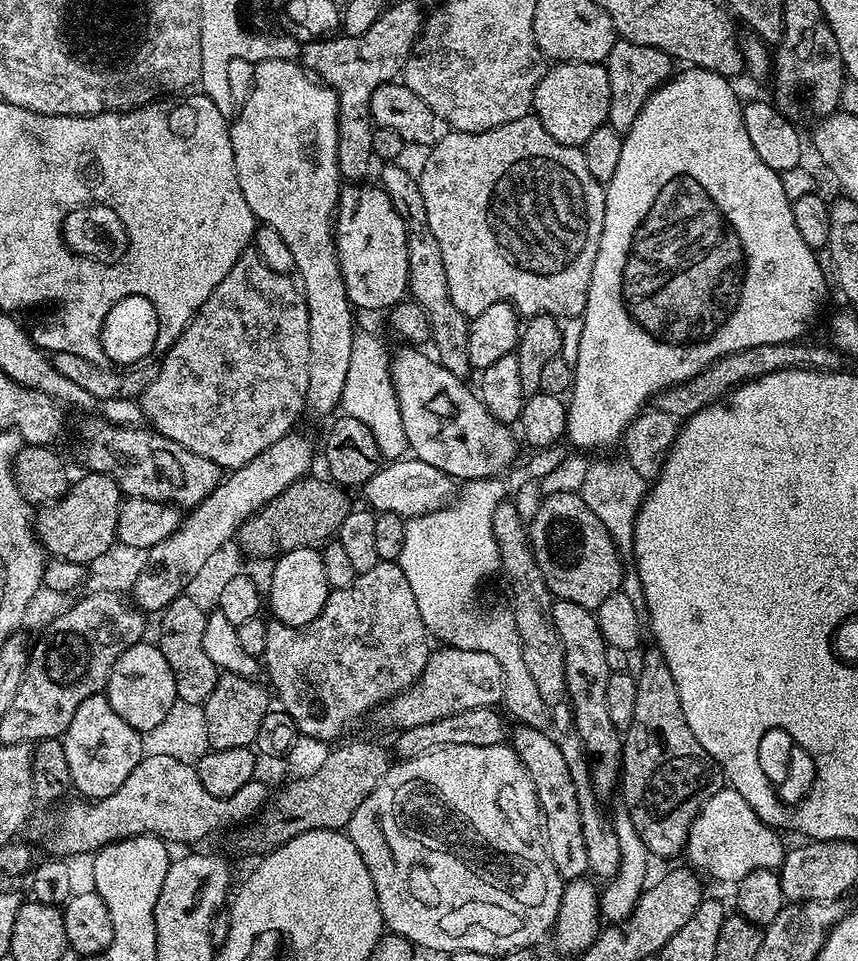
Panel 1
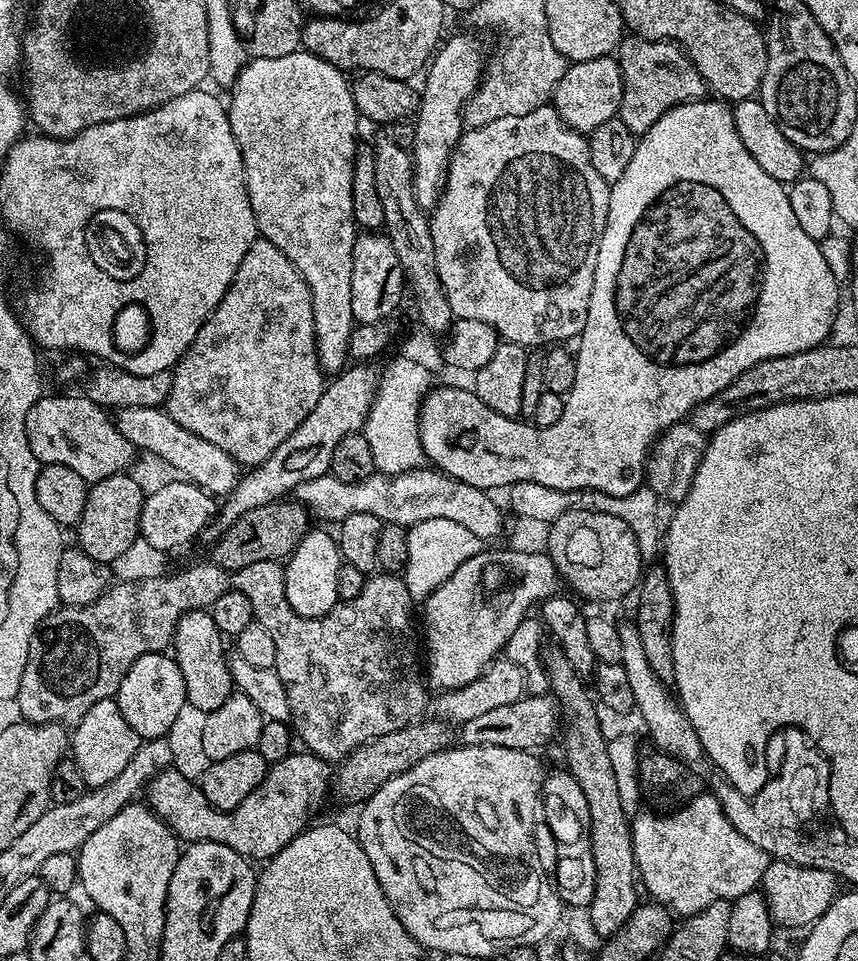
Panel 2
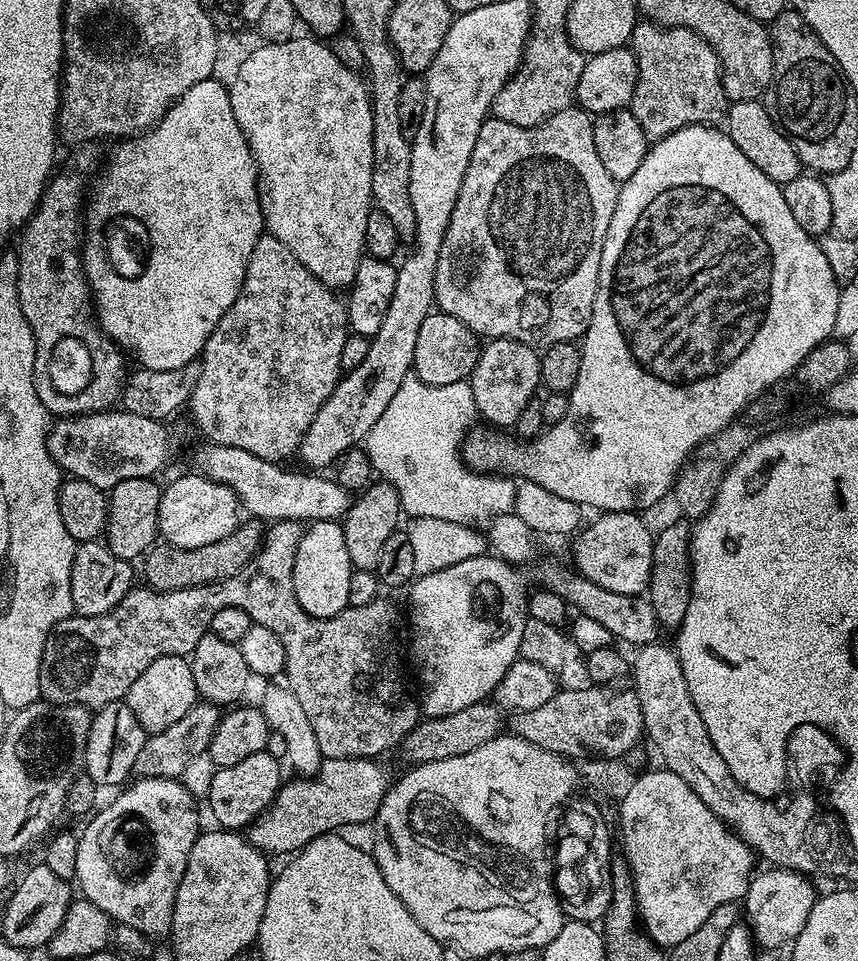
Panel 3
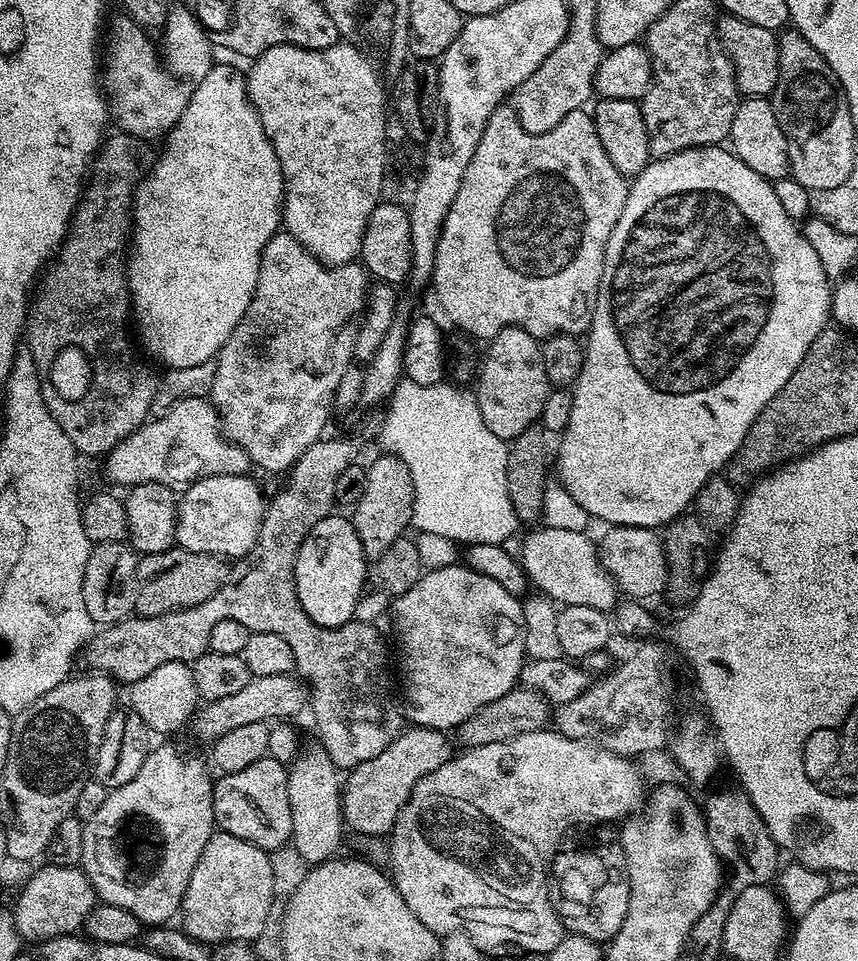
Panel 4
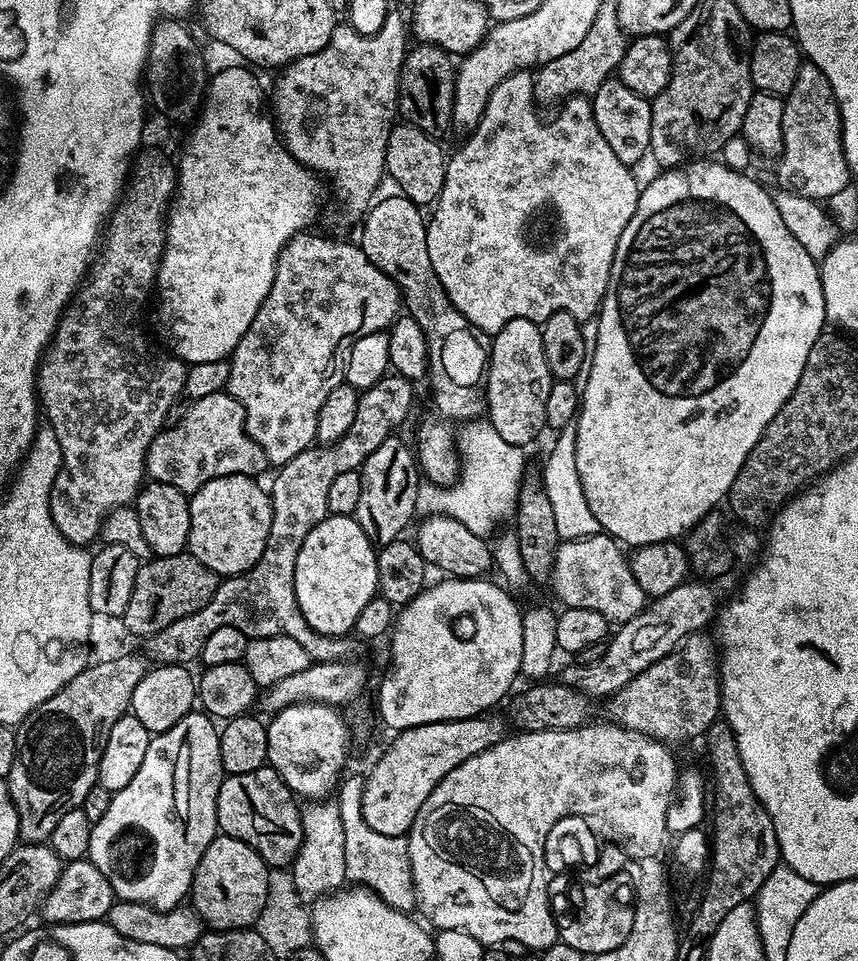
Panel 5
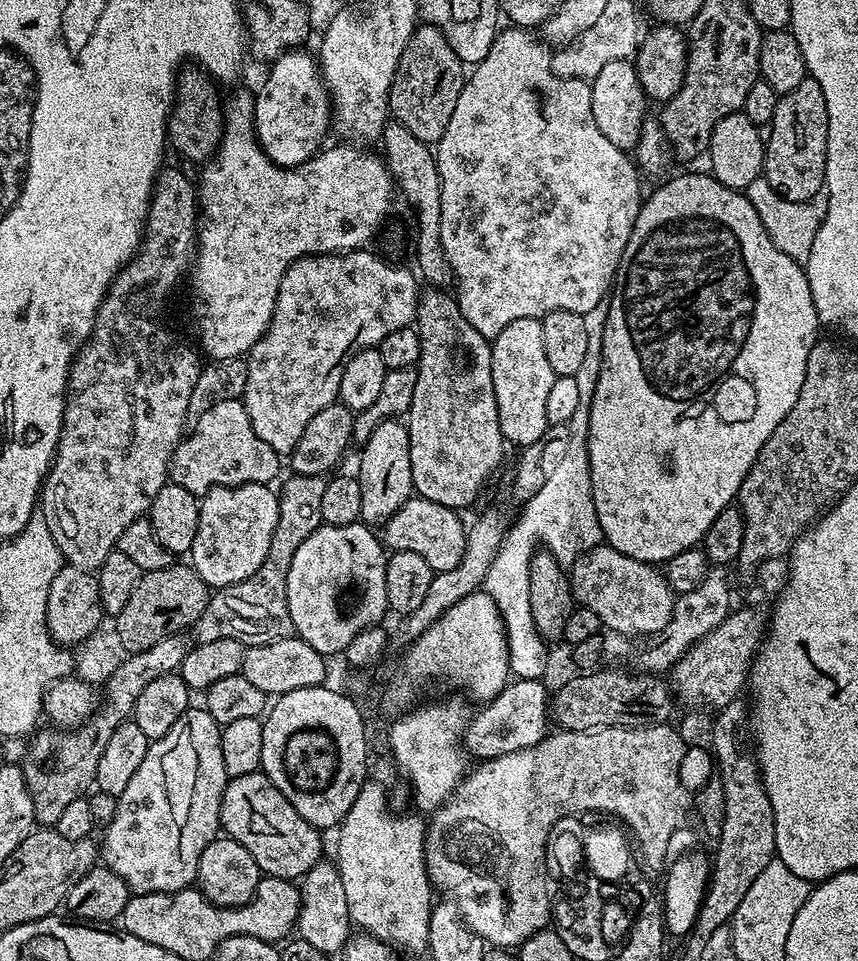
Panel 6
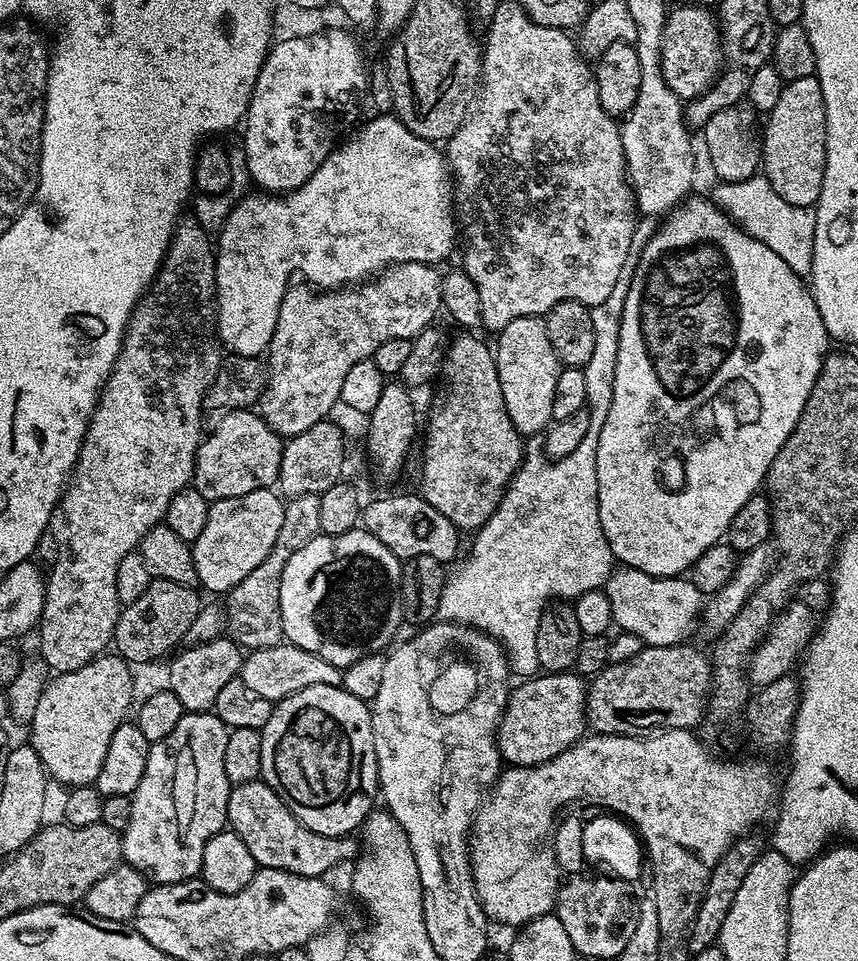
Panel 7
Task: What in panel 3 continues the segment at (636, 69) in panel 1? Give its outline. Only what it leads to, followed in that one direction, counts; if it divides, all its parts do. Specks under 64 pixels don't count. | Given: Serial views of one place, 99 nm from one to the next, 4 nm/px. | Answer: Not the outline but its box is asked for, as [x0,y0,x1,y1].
[630,22,730,142]

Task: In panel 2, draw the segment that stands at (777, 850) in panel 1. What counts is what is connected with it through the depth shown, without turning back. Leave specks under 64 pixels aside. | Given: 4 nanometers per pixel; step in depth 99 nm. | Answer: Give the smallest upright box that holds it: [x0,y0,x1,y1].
[631,794,770,918]

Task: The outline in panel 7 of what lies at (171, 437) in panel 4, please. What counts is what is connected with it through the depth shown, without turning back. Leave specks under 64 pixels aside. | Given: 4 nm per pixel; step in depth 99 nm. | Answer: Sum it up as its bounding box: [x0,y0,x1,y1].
[191,410,285,502]

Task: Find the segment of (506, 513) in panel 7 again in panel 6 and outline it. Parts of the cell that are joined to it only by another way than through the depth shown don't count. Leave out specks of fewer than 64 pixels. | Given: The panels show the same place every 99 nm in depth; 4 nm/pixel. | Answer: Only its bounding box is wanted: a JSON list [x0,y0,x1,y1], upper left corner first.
[482,303,608,680]

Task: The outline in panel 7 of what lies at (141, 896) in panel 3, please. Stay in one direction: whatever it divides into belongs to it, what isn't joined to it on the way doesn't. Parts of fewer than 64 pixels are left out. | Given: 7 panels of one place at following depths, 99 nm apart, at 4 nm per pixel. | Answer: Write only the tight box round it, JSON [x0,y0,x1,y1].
[120,711,230,885]

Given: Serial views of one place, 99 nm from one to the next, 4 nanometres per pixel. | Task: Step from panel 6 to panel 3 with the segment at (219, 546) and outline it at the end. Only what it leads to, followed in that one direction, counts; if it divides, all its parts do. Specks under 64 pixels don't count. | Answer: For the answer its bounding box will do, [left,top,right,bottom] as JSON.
[158,474,242,548]

